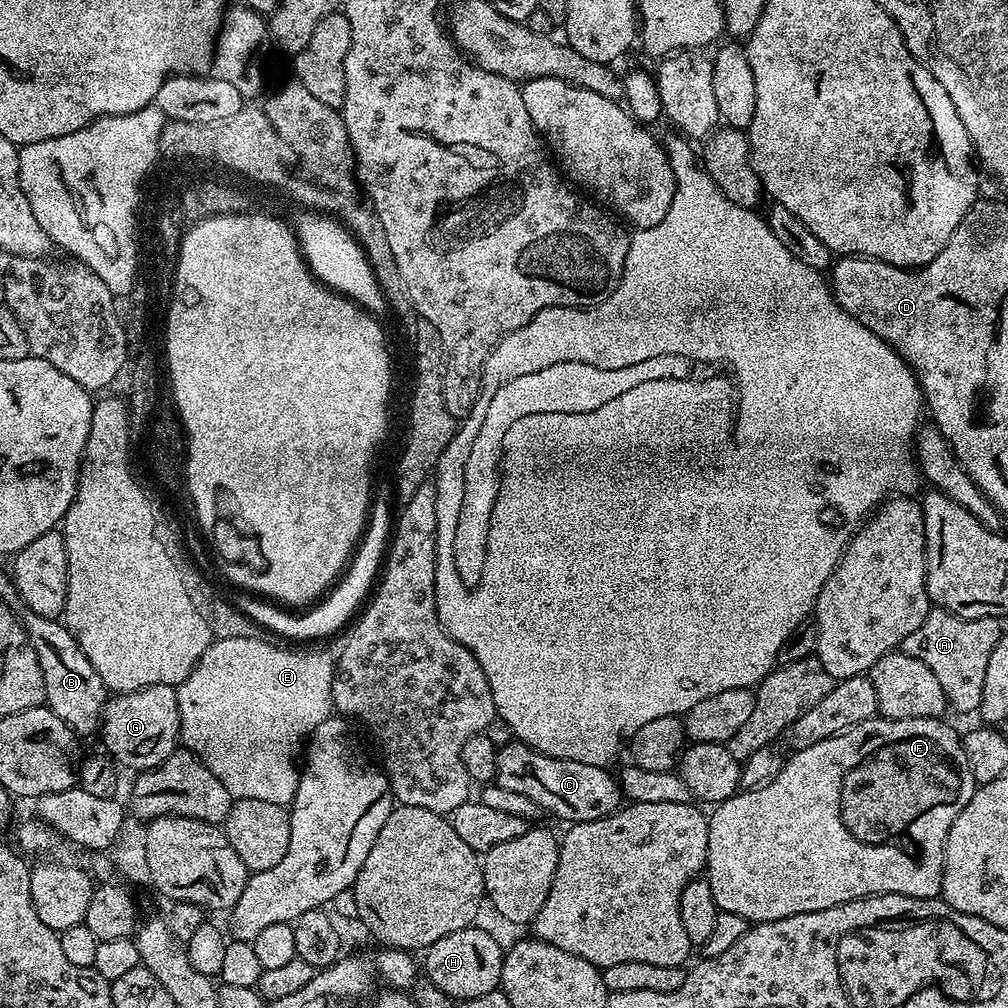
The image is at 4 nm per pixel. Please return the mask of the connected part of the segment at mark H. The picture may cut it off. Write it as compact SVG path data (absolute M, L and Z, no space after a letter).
M476 927L454 930L454 934L438 938L438 942L431 944L423 953L424 960L422 956L423 975L453 1001L478 998L500 988L505 949L500 948L499 942L486 929Z

